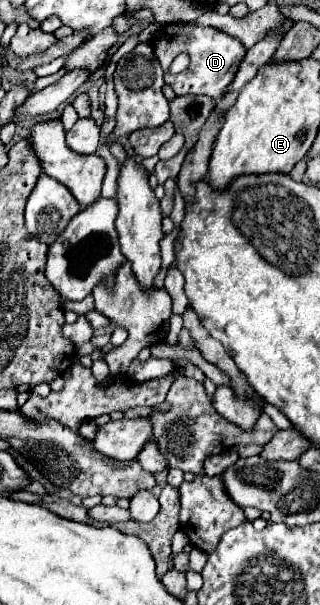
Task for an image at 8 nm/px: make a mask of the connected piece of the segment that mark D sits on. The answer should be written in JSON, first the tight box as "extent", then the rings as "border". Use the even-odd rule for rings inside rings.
{"extent":[152,24,246,100],"border":[[[168,24],[164,28],[160,28],[154,34],[152,40],[154,46],[154,54],[162,64],[164,70],[164,80],[166,84],[172,86],[172,90],[178,96],[184,94],[204,94],[210,96],[214,100],[224,98],[228,84],[232,84],[232,76],[236,76],[236,68],[240,68],[240,62],[244,60],[246,48],[240,44],[240,40],[226,36],[224,32],[218,32],[216,28],[198,28],[198,26],[190,26],[190,24]],[[186,52],[190,56],[190,66],[188,70],[176,74],[170,74],[170,64],[176,58],[176,54]]]}

